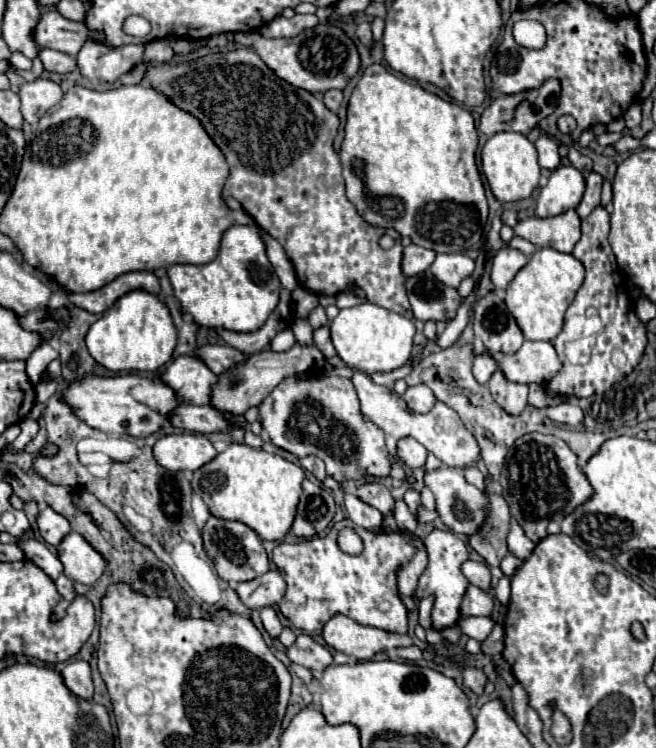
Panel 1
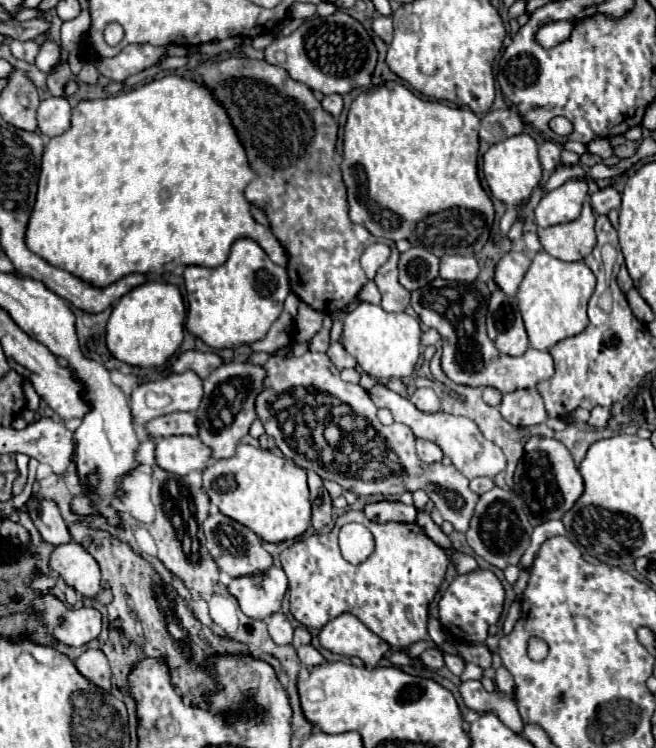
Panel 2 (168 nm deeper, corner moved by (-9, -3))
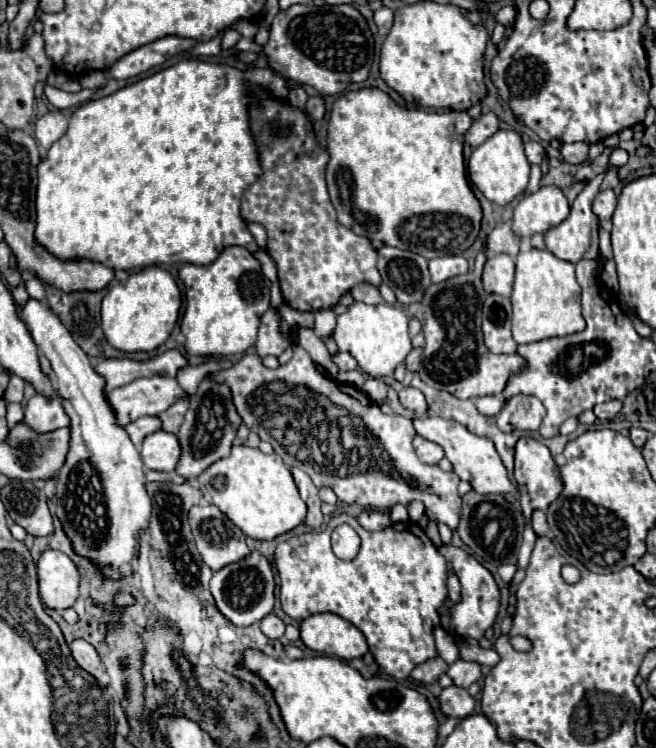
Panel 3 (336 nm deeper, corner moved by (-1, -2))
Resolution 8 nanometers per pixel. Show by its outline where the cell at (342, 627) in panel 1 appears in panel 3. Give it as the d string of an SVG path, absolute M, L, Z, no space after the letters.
M317 613L301 621L301 641L319 653L337 655L339 659L363 657L367 641L363 633L335 613Z

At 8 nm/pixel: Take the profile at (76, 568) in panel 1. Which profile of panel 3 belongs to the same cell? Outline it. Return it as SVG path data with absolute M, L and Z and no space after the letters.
M47 549L39 559L39 595L49 609L69 609L79 597L79 571L61 551Z

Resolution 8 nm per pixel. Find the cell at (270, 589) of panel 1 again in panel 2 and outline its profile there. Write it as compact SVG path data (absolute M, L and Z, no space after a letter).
M269 568L259 576L235 578L229 592L239 600L241 612L249 618L265 620L281 608L289 580L281 568Z

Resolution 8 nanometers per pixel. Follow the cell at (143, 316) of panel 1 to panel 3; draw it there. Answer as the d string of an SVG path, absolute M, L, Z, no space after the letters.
M145 267L141 273L131 273L125 281L113 283L103 297L101 325L107 341L119 351L153 351L171 335L181 307L181 293L173 275L159 267Z

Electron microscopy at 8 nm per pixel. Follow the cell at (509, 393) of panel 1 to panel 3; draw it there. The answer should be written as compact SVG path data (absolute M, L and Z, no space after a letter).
M517 395L515 399L505 401L505 407L501 413L495 417L497 427L505 433L511 431L537 431L541 425L541 419L545 415L543 403L535 397L527 395Z

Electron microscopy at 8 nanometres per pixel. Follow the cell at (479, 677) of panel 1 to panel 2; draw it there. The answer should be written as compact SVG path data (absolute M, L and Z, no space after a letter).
M467 680L461 682L459 686L461 696L467 704L467 708L475 712L495 712L507 724L509 728L515 728L515 732L523 732L523 720L517 710L517 702L513 694L503 694L503 692L489 693L479 680Z

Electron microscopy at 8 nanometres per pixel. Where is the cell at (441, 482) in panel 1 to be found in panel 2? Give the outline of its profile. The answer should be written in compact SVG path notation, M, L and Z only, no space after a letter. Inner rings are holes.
M327 354L269 358L265 368L267 384L255 402L257 416L265 432L275 438L283 456L359 496L403 494L405 490L415 492L421 488L457 532L467 532L479 500L479 494L469 488L469 480L453 466L443 466L441 462L423 464L415 456L415 438L411 430L397 422L383 426L377 420L377 406L371 402L367 390L359 384L343 382ZM333 428L339 430L337 436L331 432ZM301 440L311 454L301 454Z

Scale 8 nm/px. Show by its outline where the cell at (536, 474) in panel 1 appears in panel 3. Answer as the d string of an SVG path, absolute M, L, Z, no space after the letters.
M525 435L517 441L515 445L515 481L519 485L519 493L521 493L521 507L523 507L523 515L527 519L527 527L525 531L533 531L529 525L529 517L535 509L547 509L551 501L555 501L555 495L559 495L559 475L555 471L555 461L551 457L551 451L539 443L537 439Z

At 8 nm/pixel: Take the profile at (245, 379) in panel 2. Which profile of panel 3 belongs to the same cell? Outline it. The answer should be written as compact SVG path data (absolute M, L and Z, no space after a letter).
M203 379L203 383L197 389L197 395L191 397L191 407L177 435L181 443L181 457L175 467L175 473L183 479L197 479L211 463L227 457L239 425L241 419L235 411L235 405L231 403L229 387L211 383L211 379Z

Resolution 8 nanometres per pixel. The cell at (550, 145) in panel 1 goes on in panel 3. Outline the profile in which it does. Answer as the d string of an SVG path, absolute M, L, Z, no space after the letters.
M529 141L529 143L525 143L525 155L527 155L529 163L541 165L541 161L545 157L545 149L537 141Z

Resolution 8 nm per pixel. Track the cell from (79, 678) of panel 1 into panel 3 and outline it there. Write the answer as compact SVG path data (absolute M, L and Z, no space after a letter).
M75 639L75 641L71 641L71 643L69 643L69 649L71 649L75 661L77 661L87 673L91 673L91 675L97 677L97 675L105 669L103 663L101 663L101 659L99 659L99 655L97 655L97 651L95 651L95 647L93 647L91 643L87 643L85 639Z

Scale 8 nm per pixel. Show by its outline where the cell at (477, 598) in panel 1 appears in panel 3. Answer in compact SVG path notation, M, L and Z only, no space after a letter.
M441 545L439 551L447 561L451 561L453 571L459 577L459 583L461 583L461 601L457 605L453 605L453 609L451 609L451 627L449 627L449 631L455 637L481 639L485 635L485 631L497 619L497 613L499 613L499 587L497 587L493 575L475 557L471 557L467 551L463 551L455 545Z

